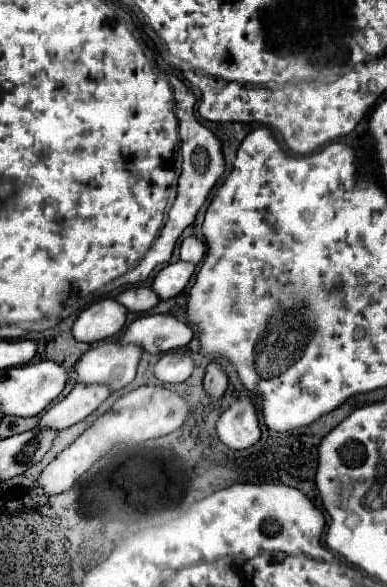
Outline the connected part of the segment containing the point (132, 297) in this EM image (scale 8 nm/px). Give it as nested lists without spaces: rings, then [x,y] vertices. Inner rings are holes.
[[[138,285],[138,287],[128,287],[122,293],[118,293],[116,301],[120,305],[124,305],[128,311],[146,313],[152,307],[156,307],[160,299],[156,297],[156,293],[152,293],[152,289],[148,285]]]

